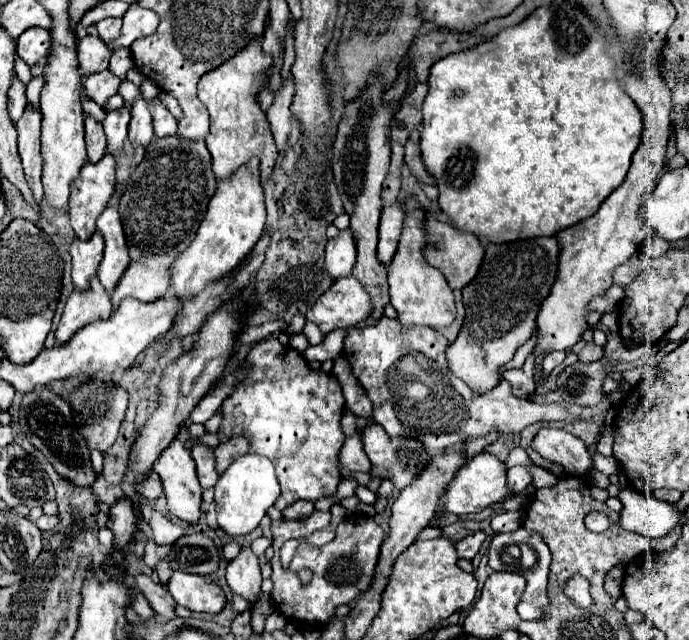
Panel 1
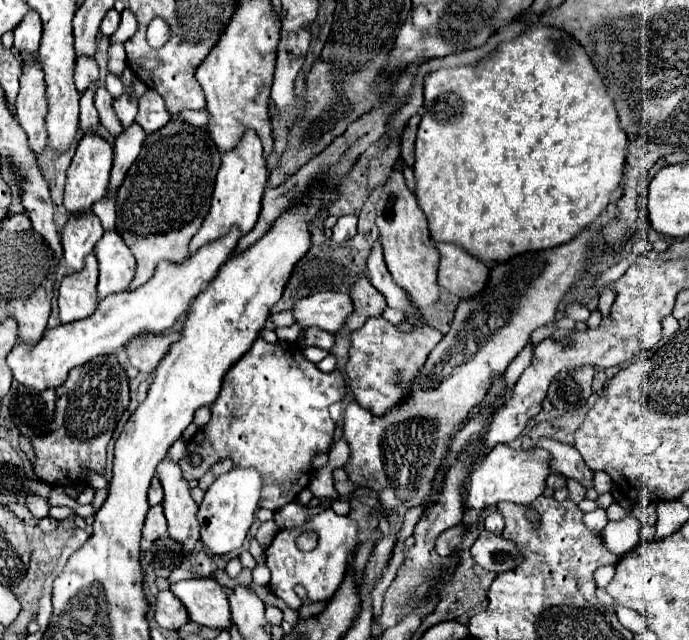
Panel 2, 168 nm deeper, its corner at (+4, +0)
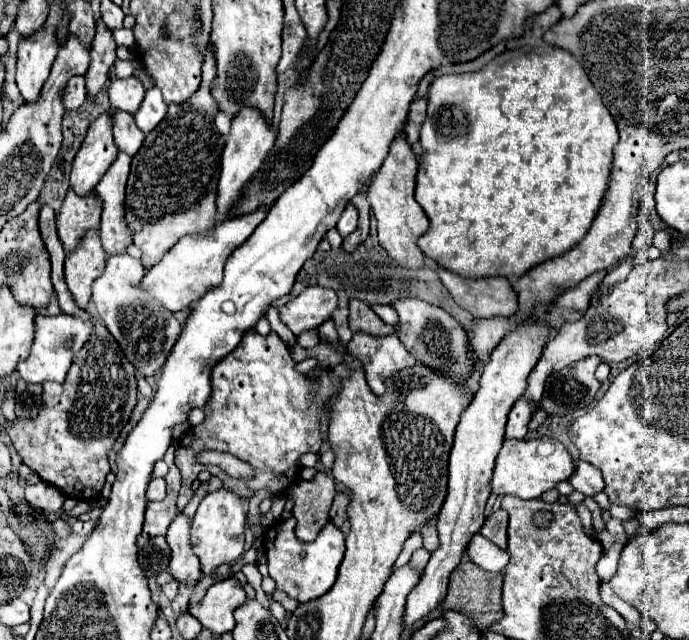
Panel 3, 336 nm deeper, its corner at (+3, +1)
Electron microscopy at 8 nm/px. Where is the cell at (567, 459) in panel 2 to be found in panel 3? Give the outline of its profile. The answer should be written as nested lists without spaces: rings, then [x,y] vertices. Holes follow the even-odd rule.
[[[576,461],[576,473],[568,481],[576,491],[584,493],[586,497],[594,497],[604,489],[602,471],[598,471],[594,465],[586,461]]]

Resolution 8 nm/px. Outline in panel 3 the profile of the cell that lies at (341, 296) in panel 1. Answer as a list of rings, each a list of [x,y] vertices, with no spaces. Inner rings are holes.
[[[312,285],[280,307],[280,321],[294,335],[300,335],[308,329],[320,327],[324,321],[332,317],[336,309],[338,309],[336,293],[332,289]]]

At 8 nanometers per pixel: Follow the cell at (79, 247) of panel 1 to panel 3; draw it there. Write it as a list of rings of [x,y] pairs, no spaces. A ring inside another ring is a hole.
[[[72,189],[66,193],[62,209],[56,213],[56,227],[66,251],[72,251],[82,235],[100,223],[102,201],[96,193],[86,197],[76,195]]]

